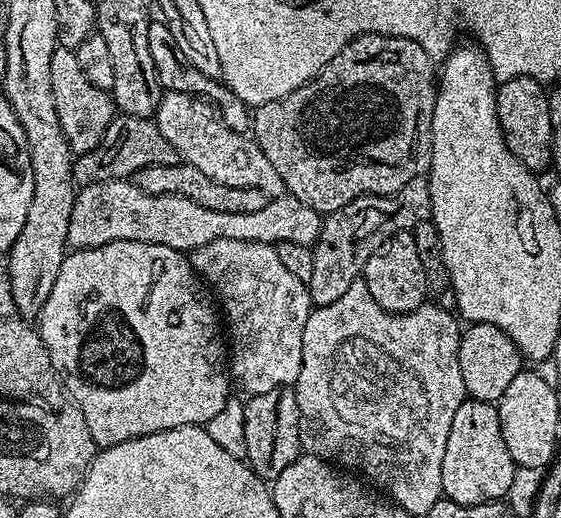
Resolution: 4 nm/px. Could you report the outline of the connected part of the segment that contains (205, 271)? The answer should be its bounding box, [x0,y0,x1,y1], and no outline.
[189,238,313,396]

